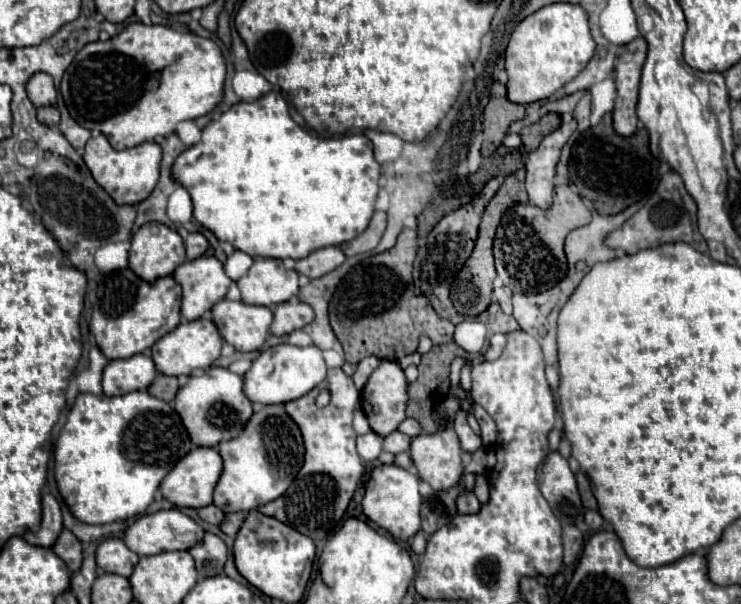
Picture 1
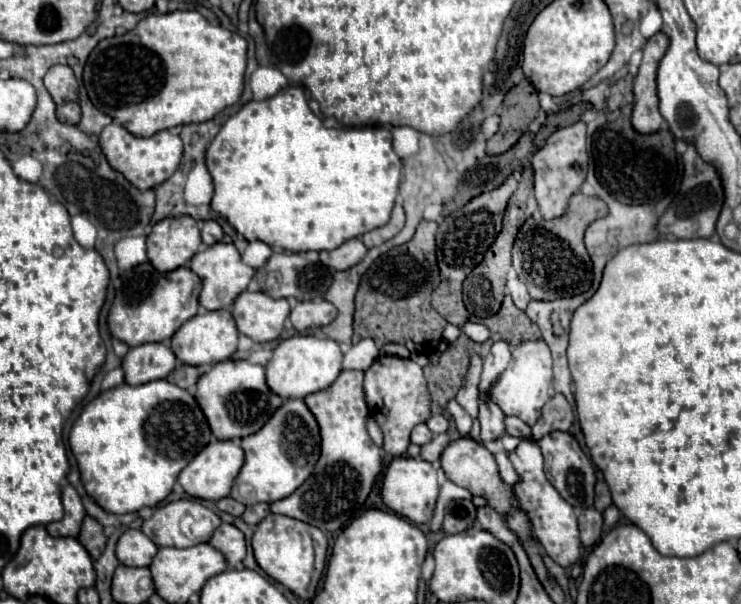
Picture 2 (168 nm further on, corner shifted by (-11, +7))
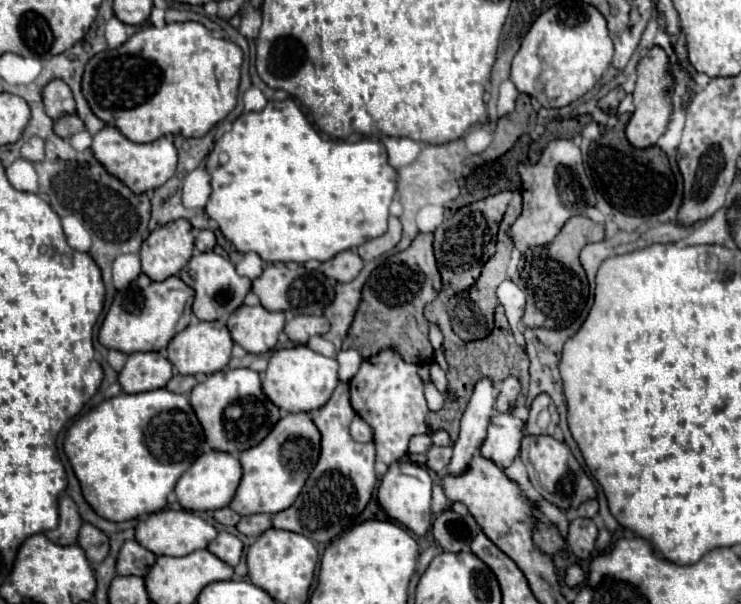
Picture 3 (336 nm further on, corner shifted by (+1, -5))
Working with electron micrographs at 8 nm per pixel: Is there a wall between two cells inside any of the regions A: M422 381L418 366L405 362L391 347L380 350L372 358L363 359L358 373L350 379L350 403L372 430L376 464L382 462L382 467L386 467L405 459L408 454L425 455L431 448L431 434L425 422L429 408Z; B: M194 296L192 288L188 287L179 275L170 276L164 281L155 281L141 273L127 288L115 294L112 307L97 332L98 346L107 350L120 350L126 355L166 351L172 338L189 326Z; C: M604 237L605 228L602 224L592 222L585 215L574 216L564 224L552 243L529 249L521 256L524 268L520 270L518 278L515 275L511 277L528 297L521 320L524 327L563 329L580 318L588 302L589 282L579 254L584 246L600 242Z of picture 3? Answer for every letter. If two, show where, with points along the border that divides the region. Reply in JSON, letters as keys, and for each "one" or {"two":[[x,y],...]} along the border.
{"A":{"two":[[429,433],[414,435],[408,441],[409,453]]},"B":"one","C":"one"}

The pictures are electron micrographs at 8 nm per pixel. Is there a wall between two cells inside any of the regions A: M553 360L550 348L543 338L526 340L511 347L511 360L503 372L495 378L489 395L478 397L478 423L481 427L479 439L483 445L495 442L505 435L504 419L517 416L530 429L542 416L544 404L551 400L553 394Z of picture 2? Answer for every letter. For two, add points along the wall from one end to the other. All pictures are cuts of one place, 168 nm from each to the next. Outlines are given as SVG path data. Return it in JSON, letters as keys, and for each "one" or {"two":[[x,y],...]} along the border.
{"A":{"two":[[488,396],[497,406],[507,415]]}}

